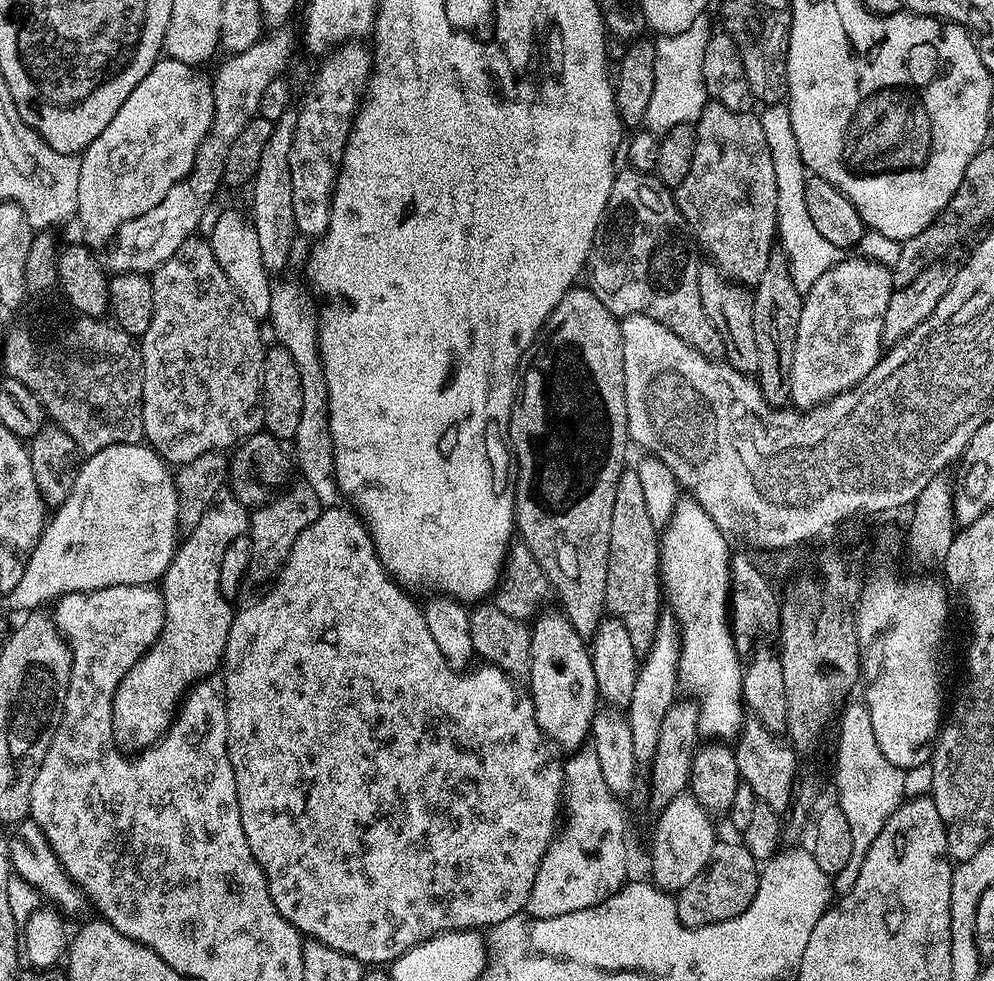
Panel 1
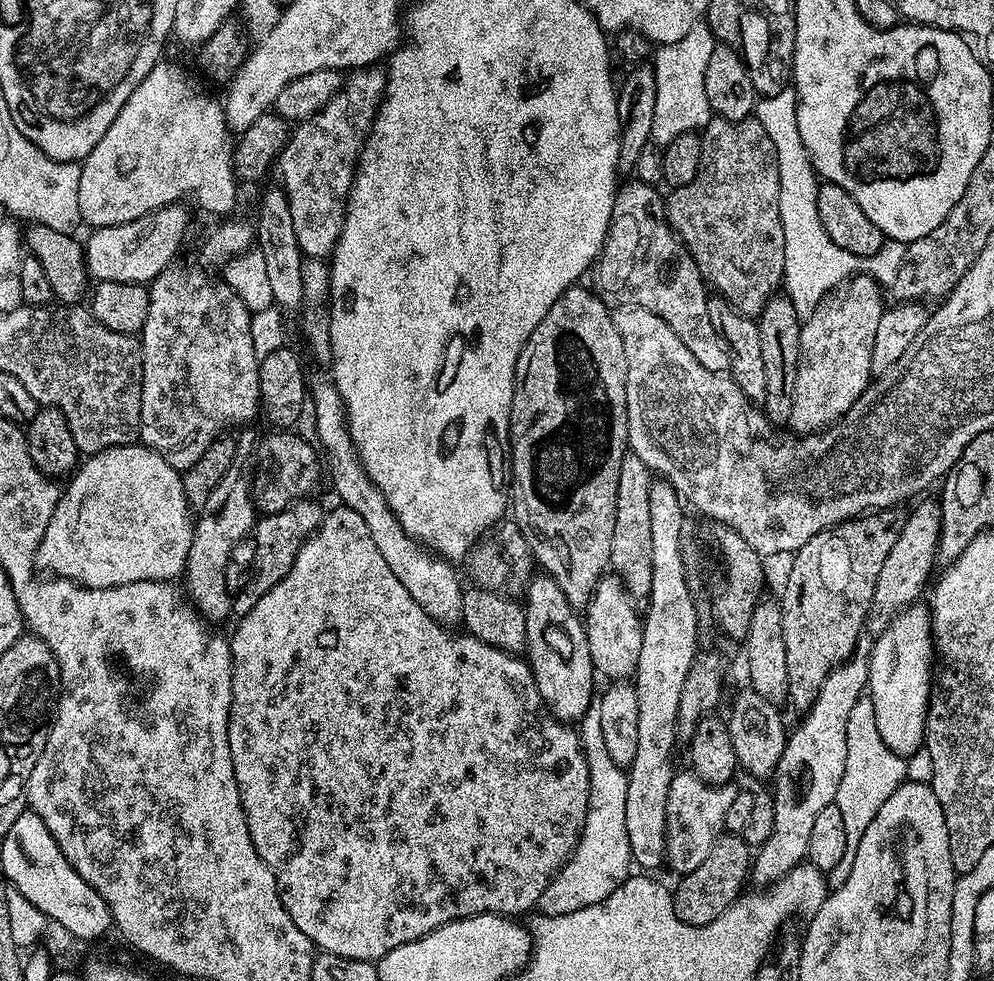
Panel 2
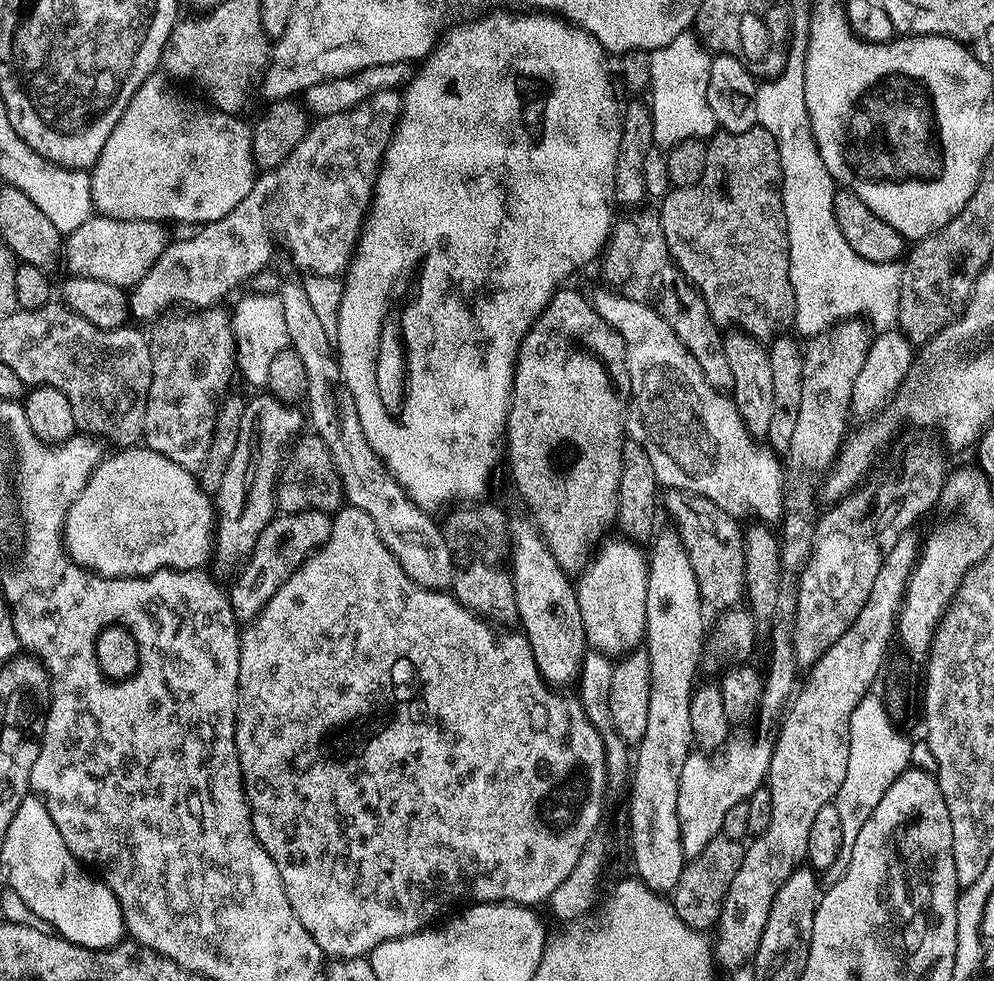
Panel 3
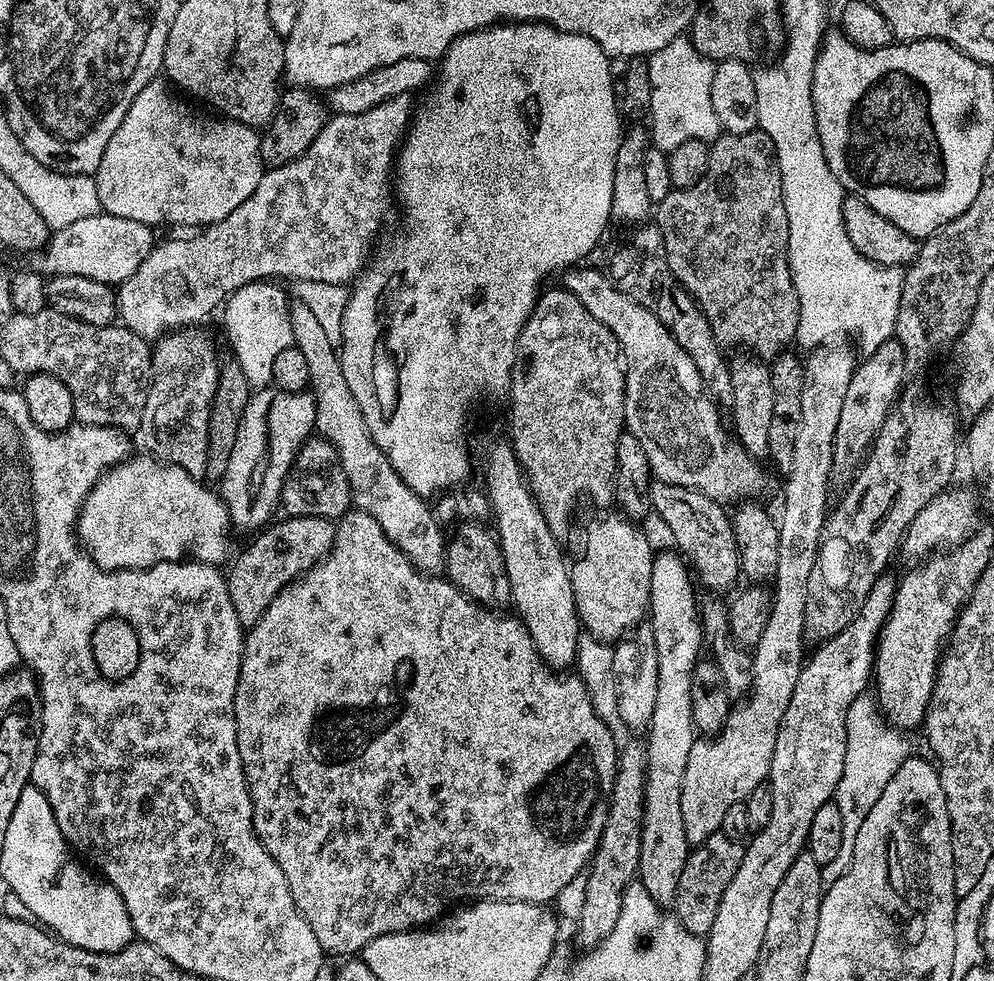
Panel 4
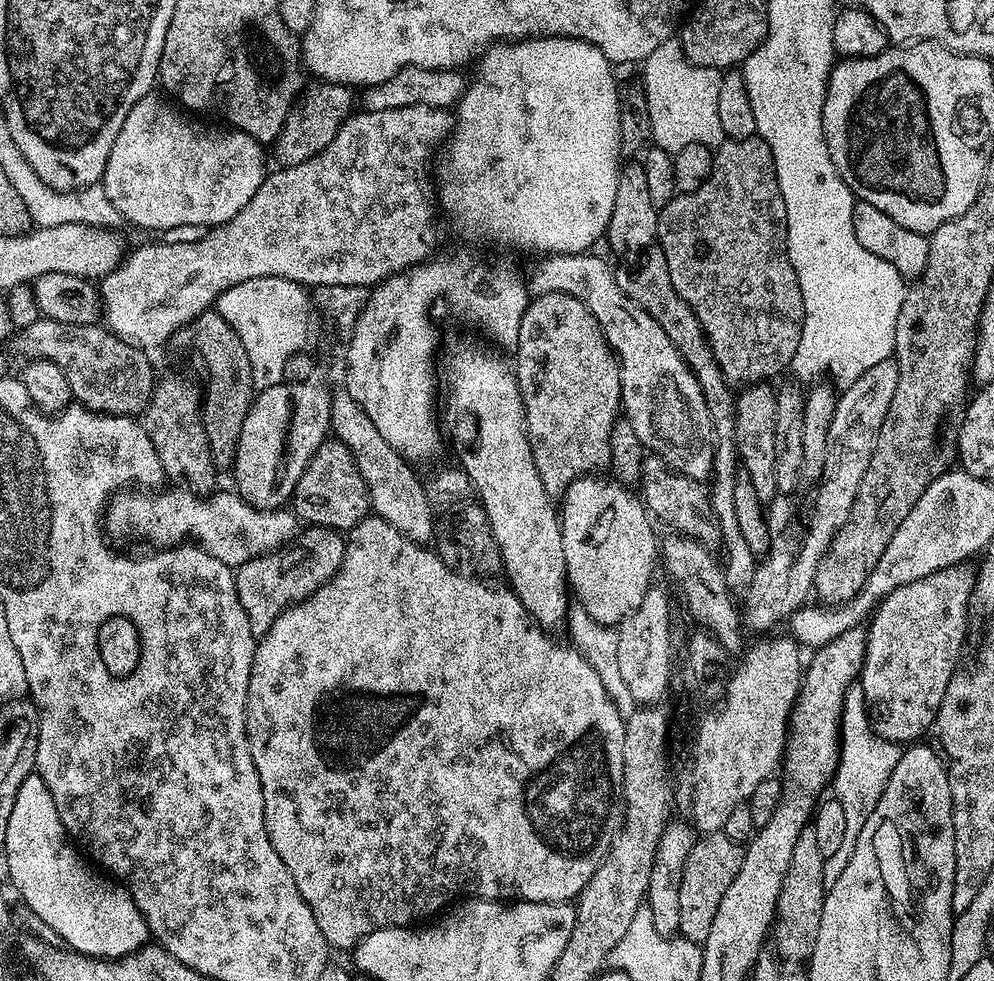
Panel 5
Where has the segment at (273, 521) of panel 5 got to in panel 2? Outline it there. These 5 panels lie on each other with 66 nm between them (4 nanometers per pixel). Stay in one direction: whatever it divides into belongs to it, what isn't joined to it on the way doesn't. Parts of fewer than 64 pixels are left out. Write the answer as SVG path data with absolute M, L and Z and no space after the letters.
M139 442L125 444L123 448L108 448L105 452L89 455L71 473L68 482L68 488L66 484L66 487L60 493L60 500L57 502L54 514L50 518L46 534L36 551L35 563L39 567L41 564L48 571L45 573L51 574L56 578L72 580L76 584L83 584L85 588L113 588L114 586L126 586L134 582L142 582L143 580L166 580L172 582L183 573L186 566L186 558L190 554L190 546L192 545L194 512L184 493L184 477L174 466L170 466L170 462L166 462L157 452L150 451Z

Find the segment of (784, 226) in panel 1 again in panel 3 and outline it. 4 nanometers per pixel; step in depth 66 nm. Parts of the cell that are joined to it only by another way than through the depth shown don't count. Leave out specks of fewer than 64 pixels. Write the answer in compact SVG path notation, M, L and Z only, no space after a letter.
M793 51L782 74L763 81L757 87L756 101L757 125L770 130L778 142L782 166L780 193L786 214L790 254L790 286L796 303L795 331L801 337L811 338L845 318L864 314L860 312L868 312L867 319L873 329L891 329L897 323L896 315L900 309L901 265L896 262L875 264L854 254L854 250L850 250L850 242L846 242L846 238L842 238L842 230L838 230L832 210L838 185L826 170L816 139L812 137L806 110L803 51Z

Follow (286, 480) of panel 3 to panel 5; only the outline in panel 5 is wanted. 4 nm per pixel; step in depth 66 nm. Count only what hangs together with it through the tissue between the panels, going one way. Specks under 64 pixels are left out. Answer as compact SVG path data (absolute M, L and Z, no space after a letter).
M326 438L310 458L290 501L291 511L305 525L350 530L369 515L368 487L354 462L354 454L335 438Z

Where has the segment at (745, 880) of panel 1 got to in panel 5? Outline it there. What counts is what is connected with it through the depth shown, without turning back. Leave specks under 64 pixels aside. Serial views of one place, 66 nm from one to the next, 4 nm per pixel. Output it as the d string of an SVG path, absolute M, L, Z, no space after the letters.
M723 830L703 833L693 843L690 854L686 858L686 866L682 870L682 886L678 886L680 901L680 930L679 935L685 940L703 946L710 935L714 922L714 914L718 914L718 905L726 895L730 882L734 882L738 870L742 870L744 848L730 842Z

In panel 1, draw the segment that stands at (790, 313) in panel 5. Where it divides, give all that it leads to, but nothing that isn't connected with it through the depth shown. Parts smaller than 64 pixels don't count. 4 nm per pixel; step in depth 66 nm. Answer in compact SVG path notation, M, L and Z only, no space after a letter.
M709 100L694 127L694 162L690 162L686 178L674 189L676 209L680 211L683 223L692 227L695 243L708 251L707 259L720 269L721 274L738 284L754 286L762 278L778 244L778 185L774 182L774 158L770 158L770 145L766 142L766 134L762 134L762 122L759 115L751 116L748 110L737 110L722 106L717 100Z

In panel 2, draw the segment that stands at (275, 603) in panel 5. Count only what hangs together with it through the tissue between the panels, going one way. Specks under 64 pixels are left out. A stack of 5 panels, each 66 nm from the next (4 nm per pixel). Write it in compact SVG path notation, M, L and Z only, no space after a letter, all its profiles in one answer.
M305 498L296 500L289 508L284 508L281 512L269 512L261 515L254 525L254 537L256 536L256 553L252 556L252 573L248 576L248 581L244 584L244 589L240 593L235 593L232 601L232 612L237 617L245 616L294 566L294 558L298 554L301 544L320 527L326 515L325 509L320 509L315 504L315 499Z

